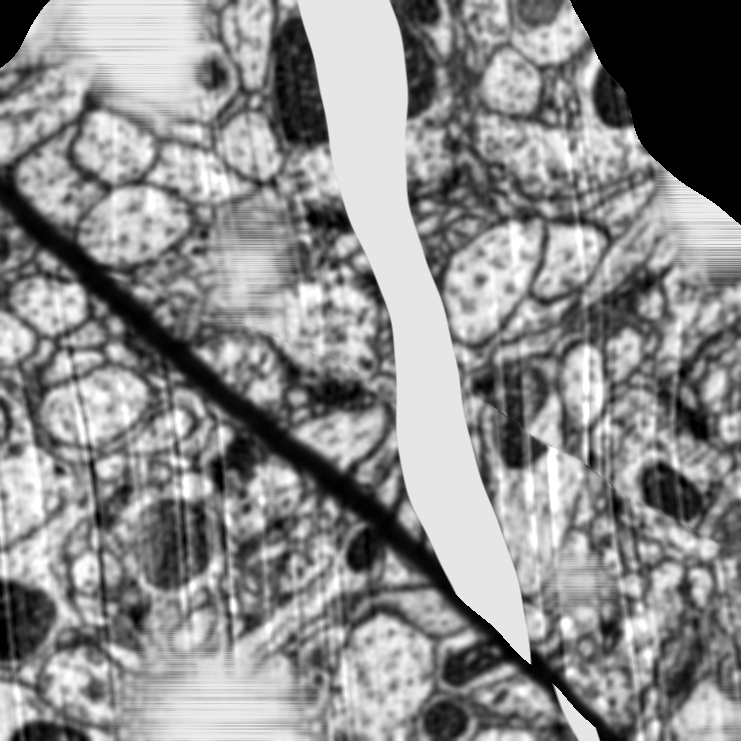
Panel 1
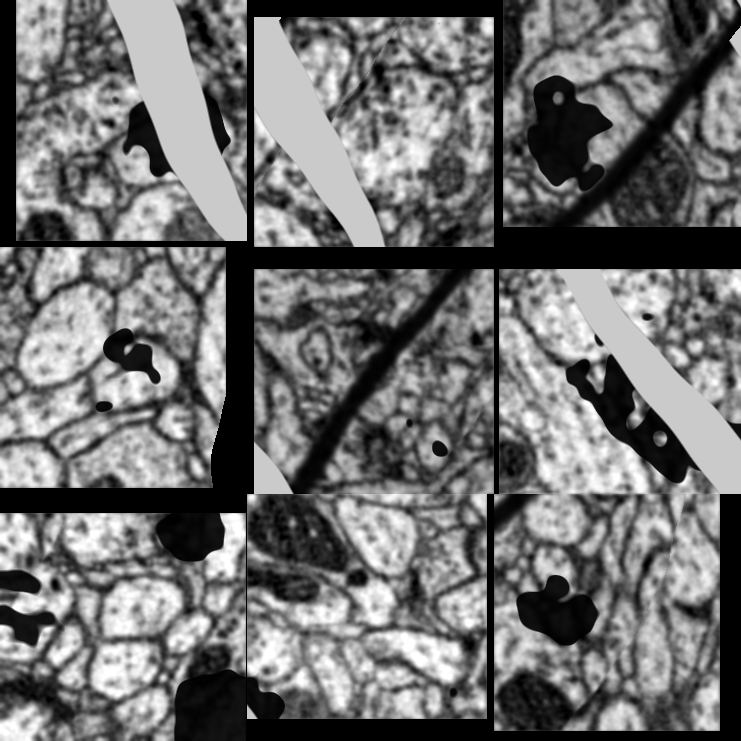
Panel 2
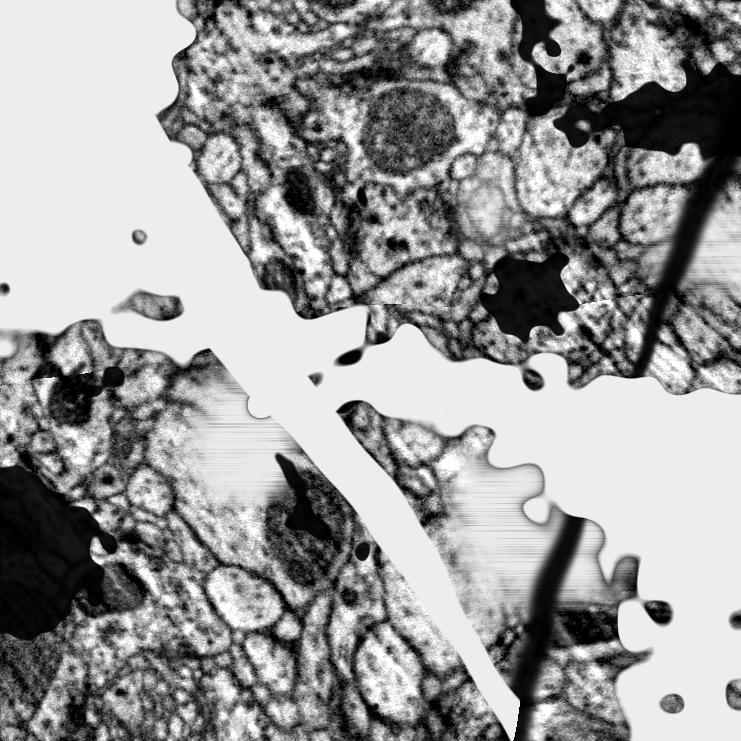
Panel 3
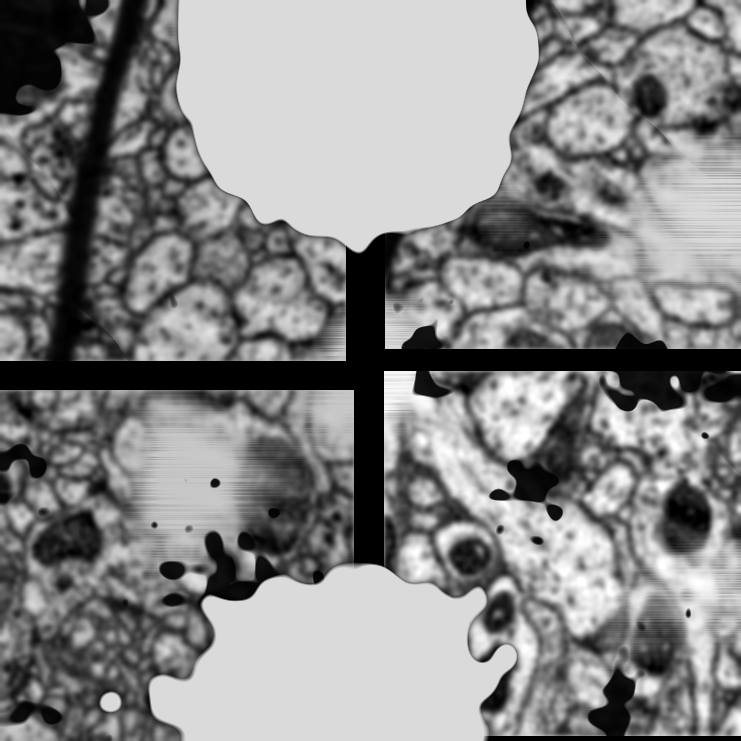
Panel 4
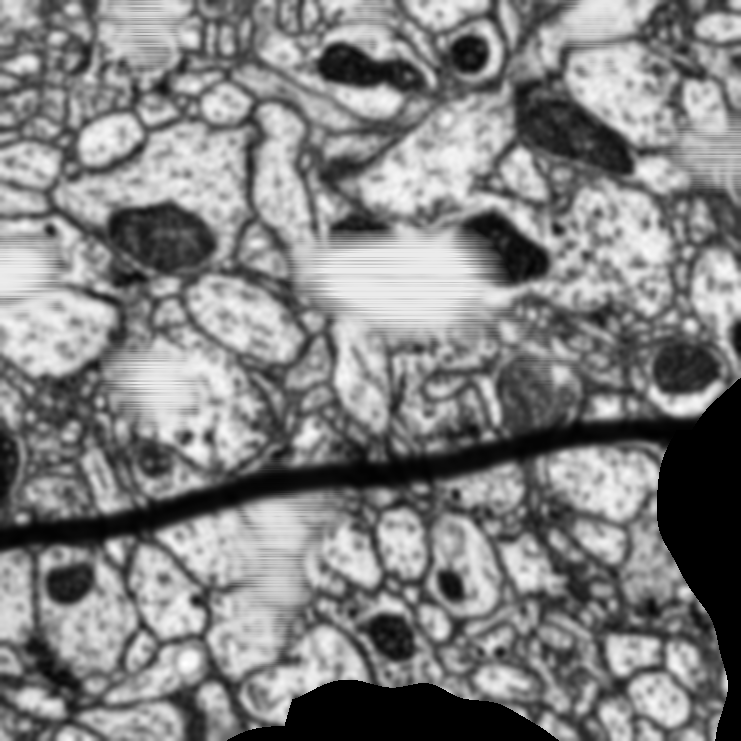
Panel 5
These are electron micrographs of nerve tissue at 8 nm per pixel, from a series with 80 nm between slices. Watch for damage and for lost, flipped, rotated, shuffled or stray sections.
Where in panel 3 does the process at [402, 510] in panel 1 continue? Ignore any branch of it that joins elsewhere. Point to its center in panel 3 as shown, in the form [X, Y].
[202, 387]

